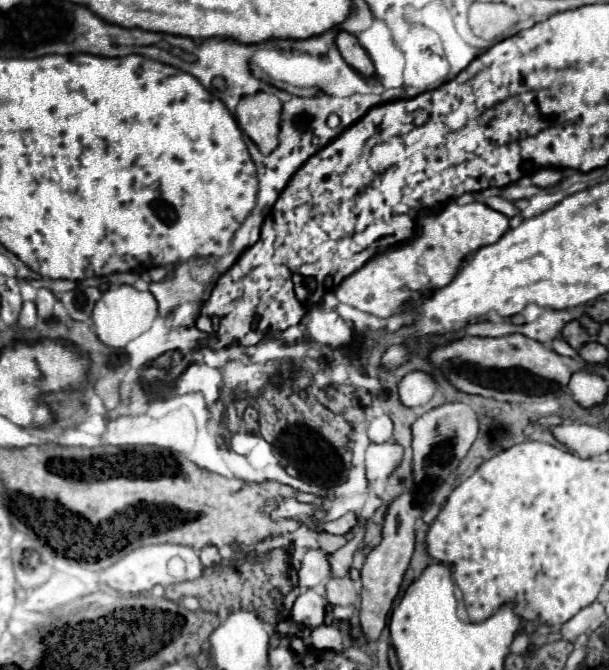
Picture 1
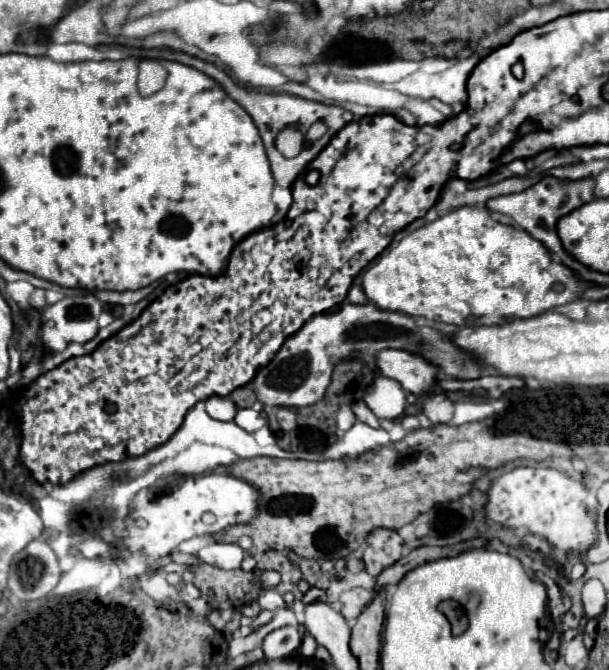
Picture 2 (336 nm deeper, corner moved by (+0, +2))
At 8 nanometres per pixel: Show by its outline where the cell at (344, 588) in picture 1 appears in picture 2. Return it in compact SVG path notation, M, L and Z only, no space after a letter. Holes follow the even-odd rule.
M355 588L355 590L349 590L349 592L343 592L339 596L339 602L341 602L341 614L347 618L347 620L353 620L357 618L363 608L373 600L373 592L371 590L365 590L365 588Z

